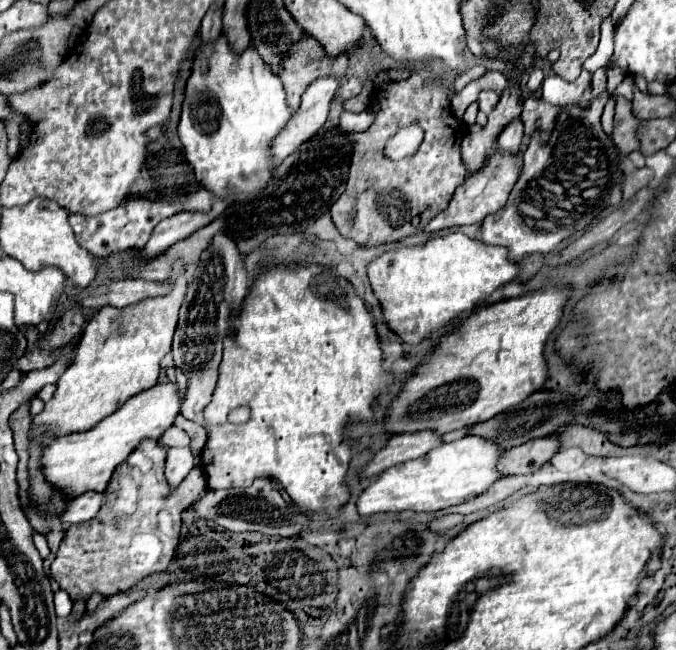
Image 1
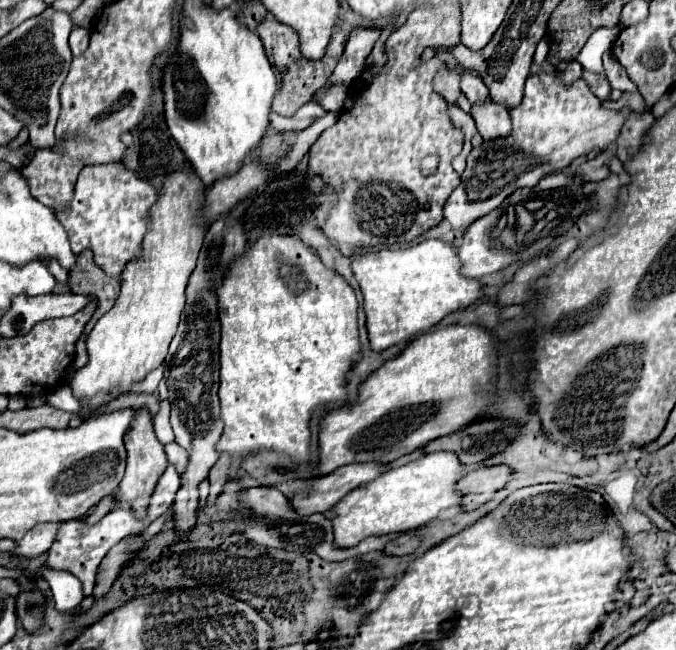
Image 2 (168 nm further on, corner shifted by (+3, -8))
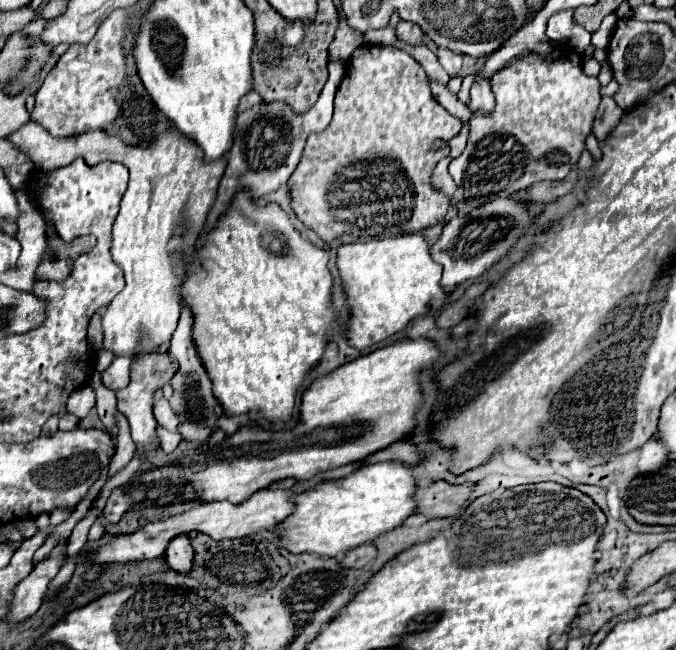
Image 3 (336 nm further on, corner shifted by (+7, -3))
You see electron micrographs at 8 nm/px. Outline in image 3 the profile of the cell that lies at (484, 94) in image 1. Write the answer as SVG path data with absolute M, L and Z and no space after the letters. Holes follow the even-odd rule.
M438 47L436 57L440 61L440 65L450 73L450 75L458 75L462 69L462 53L456 53L452 49L446 47Z

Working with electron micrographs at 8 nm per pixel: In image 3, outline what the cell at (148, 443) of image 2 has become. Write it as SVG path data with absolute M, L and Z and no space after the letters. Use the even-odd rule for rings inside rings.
M152 351L148 355L136 355L132 359L132 369L130 369L130 383L128 387L116 391L118 397L118 411L126 415L130 429L132 429L132 439L138 445L138 455L148 457L152 451L158 449L158 439L156 439L156 419L152 415L152 405L154 405L154 393L166 385L172 375L176 375L176 359L170 355L170 351Z

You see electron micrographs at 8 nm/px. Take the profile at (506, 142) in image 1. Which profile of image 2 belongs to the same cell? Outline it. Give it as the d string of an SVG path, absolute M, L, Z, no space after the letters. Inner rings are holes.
M492 100L472 106L472 118L484 140L504 138L504 136L510 136L510 132L512 132L510 114L506 112L504 106L494 104Z

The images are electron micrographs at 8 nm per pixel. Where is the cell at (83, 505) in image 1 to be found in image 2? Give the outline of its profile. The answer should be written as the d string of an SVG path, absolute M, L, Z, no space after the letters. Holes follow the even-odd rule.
M48 522L48 524L38 524L38 526L34 526L34 528L18 542L16 554L30 558L30 556L38 556L38 554L46 552L46 550L54 544L60 526L62 526L62 522Z

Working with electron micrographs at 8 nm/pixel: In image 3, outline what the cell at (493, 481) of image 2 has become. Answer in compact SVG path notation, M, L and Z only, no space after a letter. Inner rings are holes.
M436 481L428 485L420 485L416 491L416 511L418 515L426 515L428 519L442 519L458 513L462 503L474 491L472 483L448 485L446 481Z

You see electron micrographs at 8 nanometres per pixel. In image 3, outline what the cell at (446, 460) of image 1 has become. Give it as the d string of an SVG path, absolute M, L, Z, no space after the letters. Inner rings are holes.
M376 463L364 465L348 477L328 481L324 487L304 491L296 499L296 511L278 523L280 547L290 553L316 553L326 557L340 557L346 551L370 543L374 537L396 529L412 511L416 481L412 467L406 463Z

